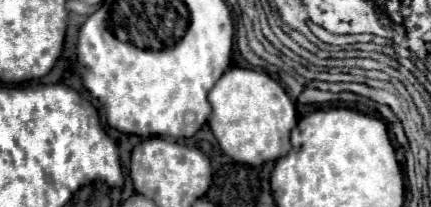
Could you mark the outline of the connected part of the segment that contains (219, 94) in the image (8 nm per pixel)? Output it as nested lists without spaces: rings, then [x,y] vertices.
[[[229,68],[217,84],[209,92],[209,102],[211,102],[211,116],[209,116],[209,128],[213,136],[217,138],[221,150],[231,156],[239,164],[249,164],[249,166],[259,166],[269,160],[277,160],[285,156],[291,150],[289,142],[289,132],[297,124],[297,112],[295,103],[287,96],[287,92],[277,84],[266,72],[257,70],[243,70],[243,68]]]

